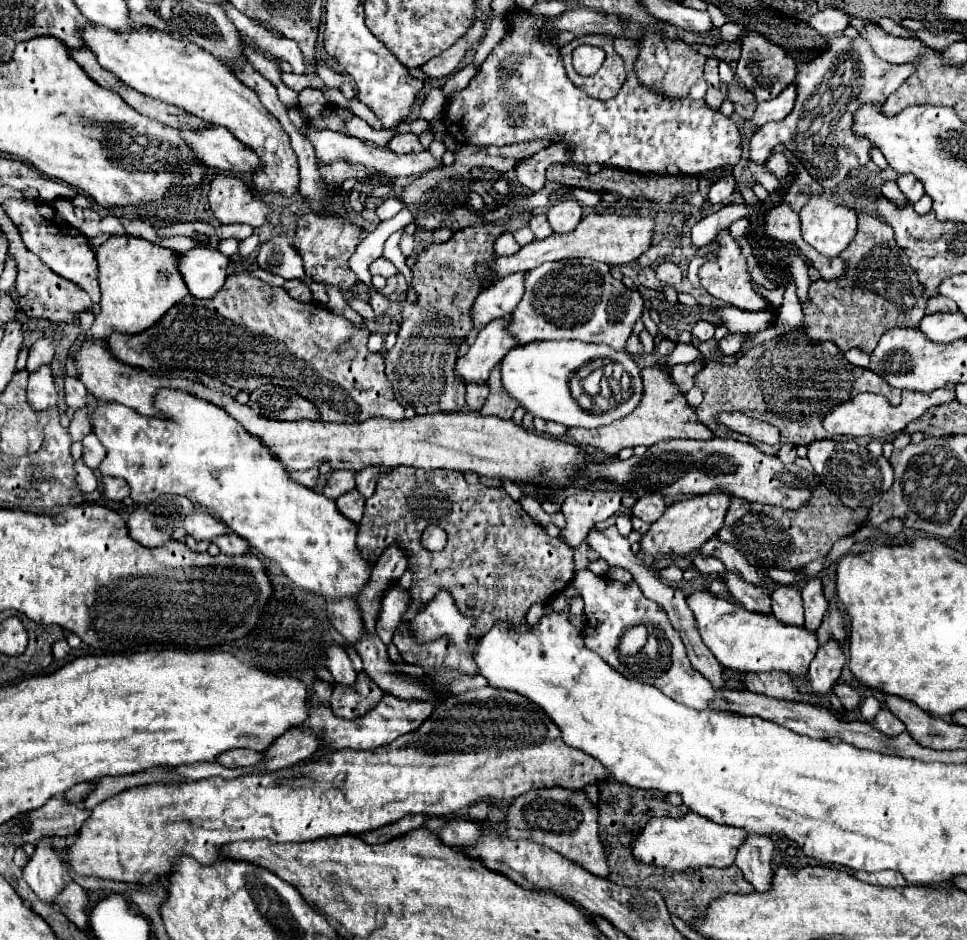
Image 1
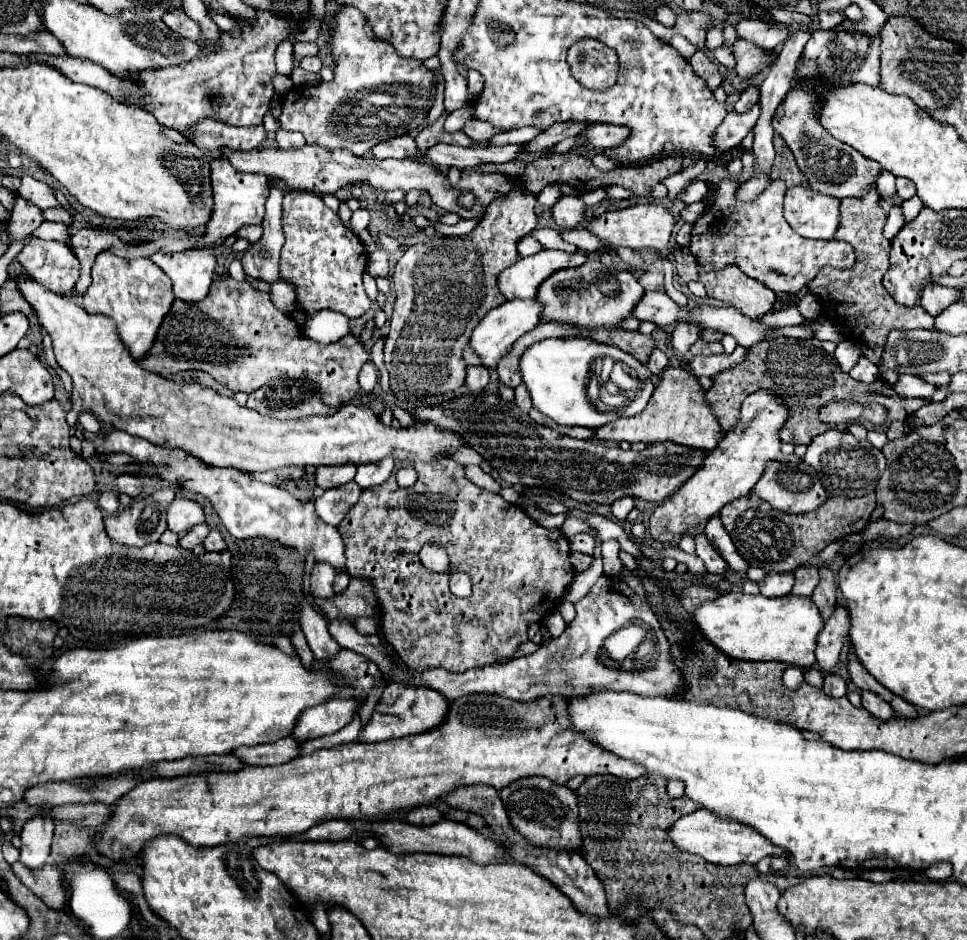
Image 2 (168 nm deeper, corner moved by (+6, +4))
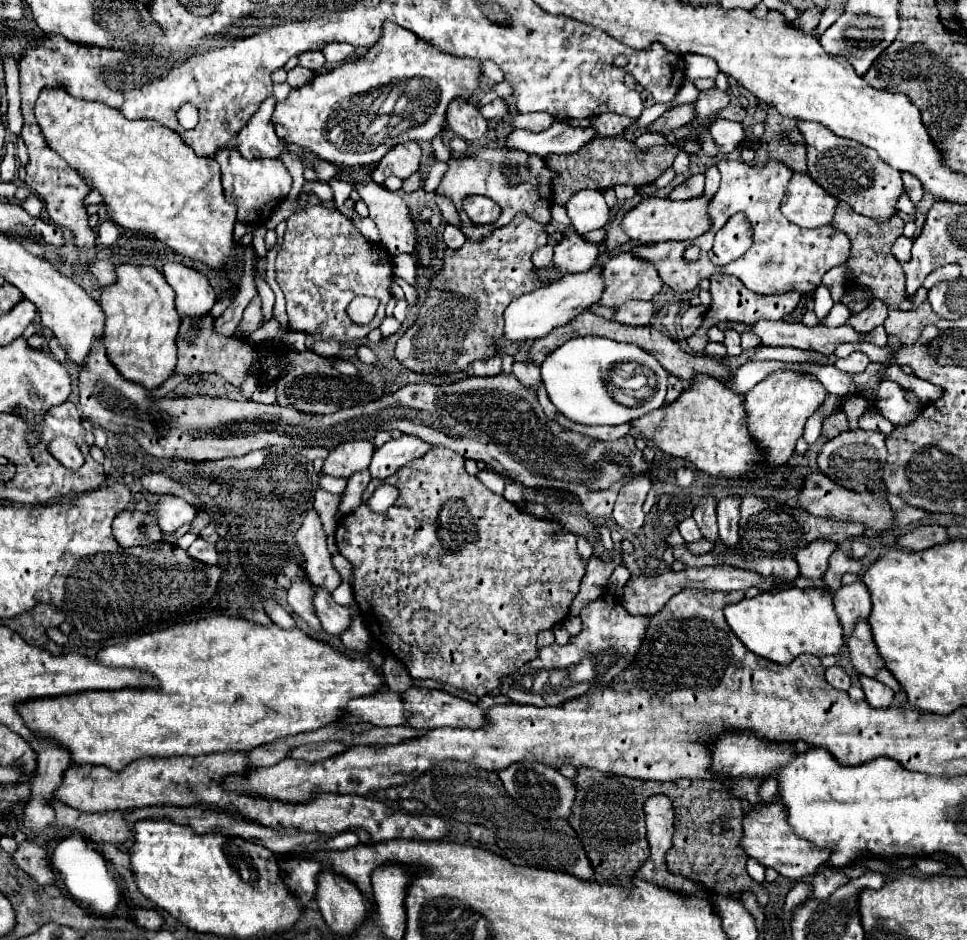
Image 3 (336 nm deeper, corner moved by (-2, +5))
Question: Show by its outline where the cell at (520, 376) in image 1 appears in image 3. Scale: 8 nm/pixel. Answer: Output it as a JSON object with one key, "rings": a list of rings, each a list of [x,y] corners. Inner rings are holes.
{"rings":[[[605,337],[571,339],[565,345],[561,345],[559,349],[555,349],[541,363],[541,379],[543,379],[543,385],[549,393],[549,399],[565,417],[569,417],[571,421],[581,423],[581,425],[621,425],[621,423],[629,423],[633,419],[639,419],[653,409],[659,409],[665,403],[667,375],[669,373],[659,365],[659,361],[653,355],[649,355],[647,351],[643,351],[641,347],[629,345],[629,343],[617,343],[617,341],[611,341]],[[627,361],[641,363],[643,367],[651,369],[657,377],[655,395],[639,407],[625,407],[625,405],[617,403],[609,391],[611,365],[627,363]]]}

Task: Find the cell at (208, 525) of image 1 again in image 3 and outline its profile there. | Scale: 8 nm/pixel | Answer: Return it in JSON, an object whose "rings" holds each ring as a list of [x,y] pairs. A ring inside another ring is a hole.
{"rings":[[[163,495],[155,505],[155,513],[157,513],[157,525],[163,535],[175,533],[181,525],[191,523],[197,515],[195,509],[185,499],[173,495]]]}

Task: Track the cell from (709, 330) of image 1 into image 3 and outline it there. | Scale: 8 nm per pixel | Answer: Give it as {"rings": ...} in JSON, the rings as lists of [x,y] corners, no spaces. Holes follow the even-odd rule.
{"rings":[[[729,329],[729,331],[725,331],[725,347],[727,347],[727,353],[731,355],[731,357],[739,357],[741,353],[743,353],[743,349],[741,349],[741,339],[739,339],[739,333],[735,333],[733,329]]]}

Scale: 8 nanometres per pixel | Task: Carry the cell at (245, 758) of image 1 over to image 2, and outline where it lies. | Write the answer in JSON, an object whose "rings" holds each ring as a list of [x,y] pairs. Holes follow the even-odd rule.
{"rings":[[[281,738],[279,742],[273,742],[273,744],[239,746],[235,754],[245,764],[257,764],[257,766],[283,764],[299,756],[299,742],[295,742],[293,738]]]}

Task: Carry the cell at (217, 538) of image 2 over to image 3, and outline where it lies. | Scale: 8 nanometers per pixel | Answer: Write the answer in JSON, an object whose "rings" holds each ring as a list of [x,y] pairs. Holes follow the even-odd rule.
{"rings":[[[203,539],[193,541],[191,547],[187,549],[187,553],[189,553],[189,557],[193,557],[193,559],[205,563],[205,565],[217,565],[217,561],[219,561],[219,553],[217,553],[215,545],[207,543]]]}

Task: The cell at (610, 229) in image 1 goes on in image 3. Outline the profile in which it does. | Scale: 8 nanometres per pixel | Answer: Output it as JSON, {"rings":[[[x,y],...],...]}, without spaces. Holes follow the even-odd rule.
{"rings":[[[707,195],[685,199],[685,201],[647,197],[635,209],[631,209],[625,215],[623,229],[631,239],[635,239],[643,245],[653,245],[653,243],[669,241],[669,239],[673,239],[673,241],[691,241],[691,239],[697,239],[699,235],[703,235],[711,229],[707,207],[709,207],[709,197]]]}

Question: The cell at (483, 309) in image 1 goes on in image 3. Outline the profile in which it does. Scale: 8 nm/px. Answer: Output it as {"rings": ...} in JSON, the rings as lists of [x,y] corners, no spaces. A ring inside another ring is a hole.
{"rings":[[[571,231],[571,233],[563,235],[561,243],[557,243],[555,257],[553,257],[557,269],[553,269],[553,271],[537,269],[537,273],[545,275],[549,281],[561,279],[567,273],[583,273],[583,271],[591,269],[597,255],[599,255],[597,243],[589,243],[579,233]]]}

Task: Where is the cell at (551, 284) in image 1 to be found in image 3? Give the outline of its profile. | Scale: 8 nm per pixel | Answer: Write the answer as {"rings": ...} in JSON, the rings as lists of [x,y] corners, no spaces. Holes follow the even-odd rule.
{"rings":[[[631,251],[619,253],[603,267],[605,293],[599,305],[619,307],[629,299],[647,299],[663,289],[663,281],[653,265]]]}

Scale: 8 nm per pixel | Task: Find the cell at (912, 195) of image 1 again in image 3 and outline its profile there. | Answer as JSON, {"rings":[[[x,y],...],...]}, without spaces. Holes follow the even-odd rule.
{"rings":[[[903,173],[903,187],[905,187],[905,193],[909,195],[909,199],[917,205],[923,197],[923,187],[921,187],[921,181],[917,177],[913,177],[911,173]]]}

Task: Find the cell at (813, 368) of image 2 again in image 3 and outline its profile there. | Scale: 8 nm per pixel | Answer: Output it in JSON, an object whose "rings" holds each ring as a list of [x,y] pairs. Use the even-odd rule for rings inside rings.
{"rings":[[[839,409],[835,415],[831,415],[829,419],[825,419],[825,423],[823,423],[823,433],[821,433],[821,435],[827,437],[827,439],[831,439],[831,437],[835,437],[835,435],[847,431],[847,429],[849,429],[847,417],[845,417],[845,413]]]}

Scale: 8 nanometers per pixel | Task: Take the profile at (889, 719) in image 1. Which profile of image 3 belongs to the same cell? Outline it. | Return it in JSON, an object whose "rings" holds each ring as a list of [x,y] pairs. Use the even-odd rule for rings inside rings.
{"rings":[[[859,677],[859,681],[861,681],[861,689],[865,691],[865,699],[869,701],[871,707],[885,709],[893,703],[893,691],[887,685],[883,685],[871,677]]]}

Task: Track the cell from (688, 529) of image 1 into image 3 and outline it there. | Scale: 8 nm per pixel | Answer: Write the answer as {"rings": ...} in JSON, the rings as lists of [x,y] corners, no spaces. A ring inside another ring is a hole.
{"rings":[[[775,371],[769,377],[765,377],[761,383],[757,383],[747,395],[745,395],[745,409],[749,417],[749,431],[753,439],[765,447],[765,467],[777,469],[785,465],[793,451],[797,439],[803,435],[807,419],[823,405],[827,397],[825,387],[815,379],[815,375],[805,375],[797,371]]]}

